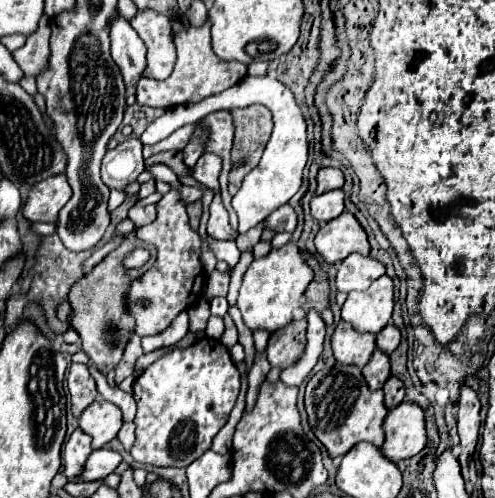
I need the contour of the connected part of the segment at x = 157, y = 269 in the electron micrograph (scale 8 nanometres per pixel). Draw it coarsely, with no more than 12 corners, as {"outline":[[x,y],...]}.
{"outline":[[177,190],[137,238],[157,260],[131,282],[135,334],[163,332],[201,298],[201,236]]}

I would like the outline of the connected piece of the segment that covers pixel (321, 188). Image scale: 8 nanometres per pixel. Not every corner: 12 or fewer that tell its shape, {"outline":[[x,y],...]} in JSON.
{"outline":[[321,168],[315,194],[341,188],[345,178],[337,168]]}

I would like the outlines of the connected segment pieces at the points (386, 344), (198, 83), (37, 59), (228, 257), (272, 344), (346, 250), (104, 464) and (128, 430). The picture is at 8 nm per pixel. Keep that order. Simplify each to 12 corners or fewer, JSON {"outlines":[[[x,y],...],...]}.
{"outlines":[[[393,322],[377,332],[377,348],[391,354],[399,346],[401,332]],[[209,22],[175,38],[167,80],[141,78],[137,102],[168,109],[219,94],[247,76],[219,60]],[[43,14],[37,32],[13,58],[35,78],[47,66],[49,18]],[[207,236],[209,250],[229,268],[239,262],[239,250],[231,240]],[[293,320],[271,334],[267,360],[285,370],[307,344],[307,320]],[[351,212],[323,224],[315,248],[327,264],[369,256],[367,234]],[[107,448],[93,450],[81,480],[105,478],[121,456]],[[124,422],[117,438],[126,451],[135,441],[135,424]]]}

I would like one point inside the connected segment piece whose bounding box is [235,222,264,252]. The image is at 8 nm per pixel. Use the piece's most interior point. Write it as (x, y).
(246, 241)

